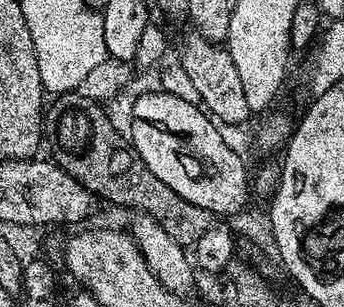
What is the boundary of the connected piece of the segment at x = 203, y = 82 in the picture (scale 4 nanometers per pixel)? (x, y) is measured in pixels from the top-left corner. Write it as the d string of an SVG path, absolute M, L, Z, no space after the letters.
M190 29L182 39L182 59L180 66L188 73L189 80L199 93L201 106L205 108L211 119L219 124L227 123L230 127L238 127L252 119L248 109L248 101L244 97L244 88L240 82L240 73L232 62L229 50L225 46L210 43L199 31Z

